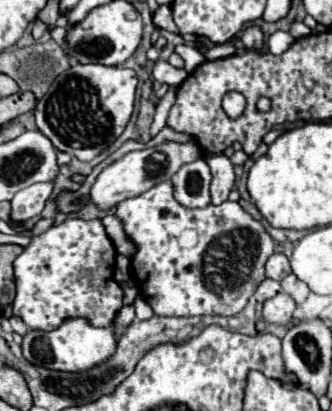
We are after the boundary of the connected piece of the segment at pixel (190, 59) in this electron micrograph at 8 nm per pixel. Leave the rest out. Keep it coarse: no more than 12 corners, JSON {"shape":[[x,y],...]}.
{"shape":[[177,45],[175,53],[185,59],[187,73],[205,61],[195,47]]}

